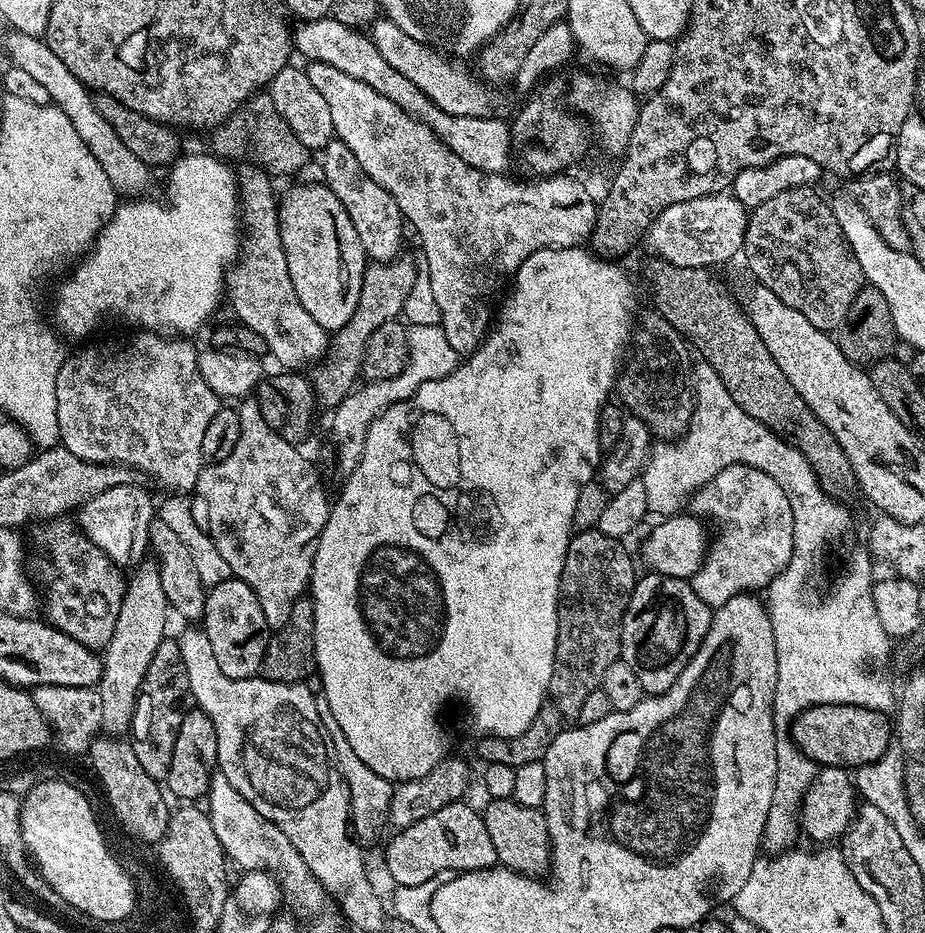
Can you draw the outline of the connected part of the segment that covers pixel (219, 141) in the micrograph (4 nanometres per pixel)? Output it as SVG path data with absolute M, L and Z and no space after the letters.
M257 91L235 112L229 120L222 122L217 128L211 129L211 151L217 157L229 158L243 152L244 155L252 155L257 165L273 177L292 176L300 172L308 164L310 149L304 145L302 138L286 126L286 118L278 114L271 95L267 91Z

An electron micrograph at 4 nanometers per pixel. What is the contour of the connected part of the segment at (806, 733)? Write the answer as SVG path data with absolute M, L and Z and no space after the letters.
M815 704L796 717L790 735L792 741L818 766L855 770L864 764L873 764L890 750L894 728L888 725L889 717L853 704Z

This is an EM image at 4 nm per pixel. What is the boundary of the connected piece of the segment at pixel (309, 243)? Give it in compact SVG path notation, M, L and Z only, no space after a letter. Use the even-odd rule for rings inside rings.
M323 182L317 184L300 184L288 193L279 197L280 233L282 234L282 250L286 250L286 267L290 269L290 282L294 282L294 294L298 294L298 302L302 302L306 314L318 322L324 331L334 334L358 310L358 294L362 294L362 282L366 257L362 250L362 242L358 238L358 230L346 212L346 206L336 197L334 190Z

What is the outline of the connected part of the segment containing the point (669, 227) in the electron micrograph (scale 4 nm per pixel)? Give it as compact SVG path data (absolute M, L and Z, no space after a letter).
M717 194L715 196L703 196L694 198L690 202L678 202L674 206L661 208L652 217L652 223L647 225L648 244L653 248L659 259L670 262L683 268L711 269L712 264L724 264L735 256L741 255L744 247L744 235L750 212L744 204L731 194Z

